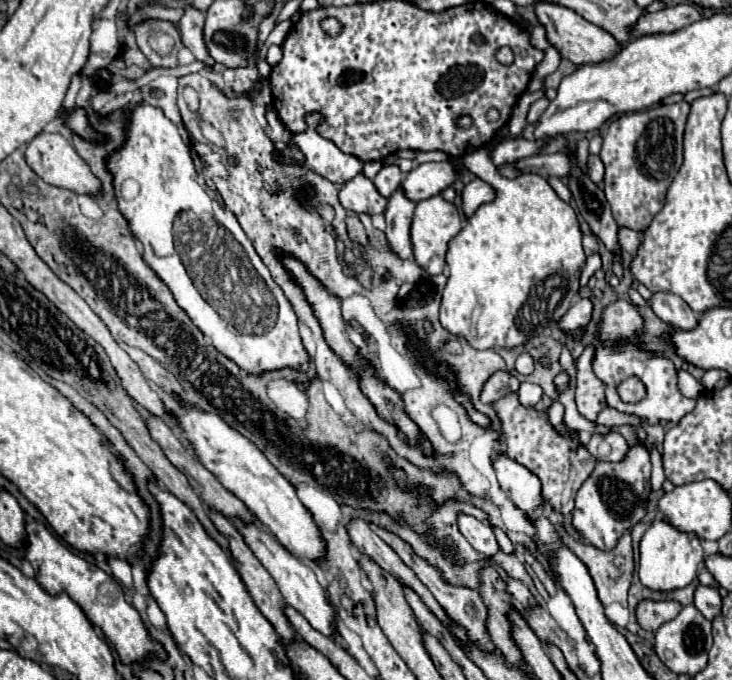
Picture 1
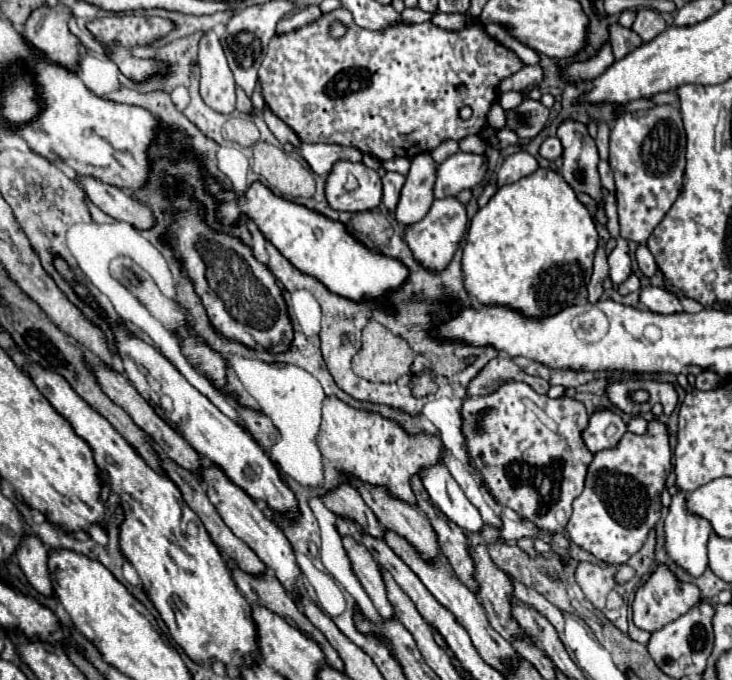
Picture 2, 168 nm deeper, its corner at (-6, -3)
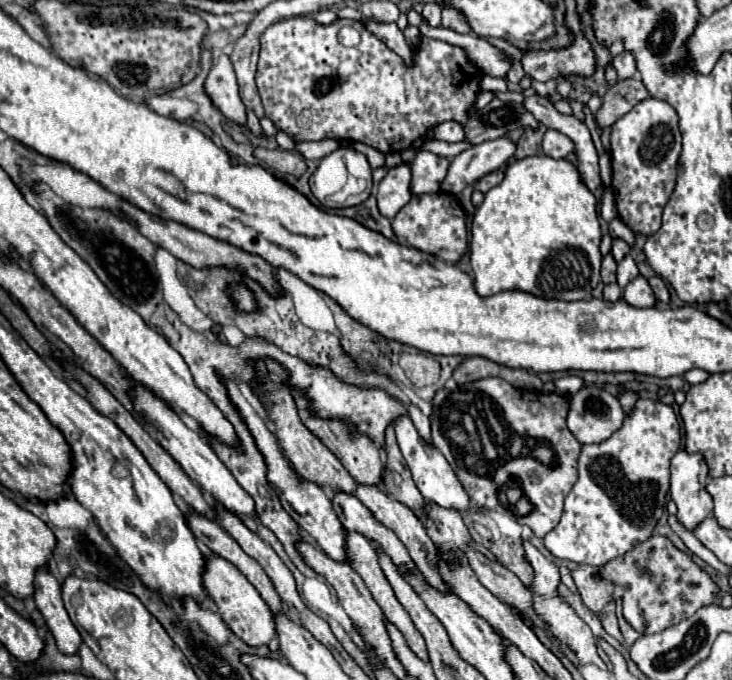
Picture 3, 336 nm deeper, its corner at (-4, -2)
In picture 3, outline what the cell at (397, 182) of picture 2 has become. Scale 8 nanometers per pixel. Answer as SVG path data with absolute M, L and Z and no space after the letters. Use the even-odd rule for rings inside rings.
M401 163L391 167L377 187L377 207L387 219L393 219L401 207L409 203L411 193L411 165Z

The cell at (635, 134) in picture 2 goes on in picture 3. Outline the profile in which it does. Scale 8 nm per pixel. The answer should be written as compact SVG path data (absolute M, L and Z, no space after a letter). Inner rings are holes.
M647 97L611 127L613 195L619 217L637 233L653 235L661 227L661 213L675 189L681 133L675 109L661 99Z

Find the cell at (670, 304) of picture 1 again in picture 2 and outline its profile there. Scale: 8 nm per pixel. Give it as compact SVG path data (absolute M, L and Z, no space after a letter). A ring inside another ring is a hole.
M647 286L641 292L641 304L657 314L675 314L675 312L683 312L683 304L679 302L679 298L675 294L671 294L665 288L659 286Z

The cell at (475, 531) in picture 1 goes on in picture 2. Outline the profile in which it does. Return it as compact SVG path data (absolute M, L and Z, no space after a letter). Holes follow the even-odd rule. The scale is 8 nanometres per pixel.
M437 464L433 468L427 468L421 472L423 486L427 494L431 496L433 504L459 528L467 532L481 532L485 528L485 522L479 514L479 510L467 500L459 484L453 480L445 464Z

